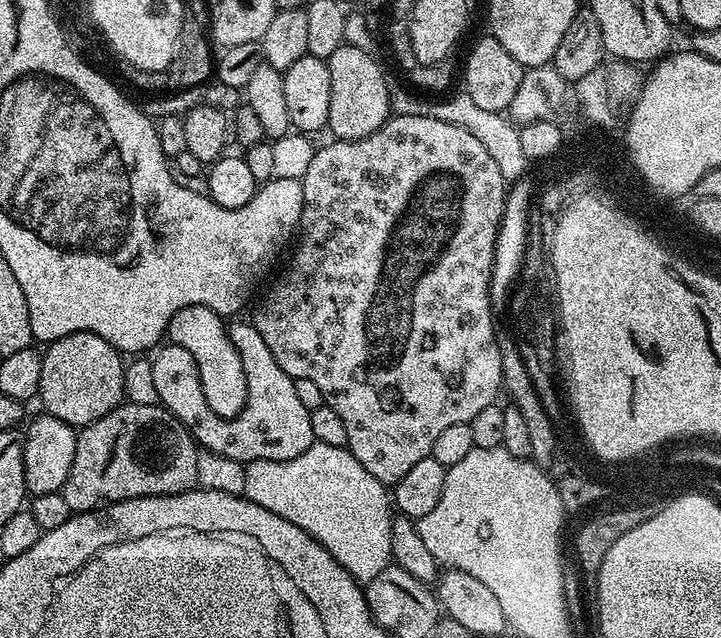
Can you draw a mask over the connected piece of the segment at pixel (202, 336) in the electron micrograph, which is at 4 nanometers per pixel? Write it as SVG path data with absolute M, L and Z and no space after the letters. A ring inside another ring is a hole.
M191 304L173 314L166 336L171 343L182 346L182 350L186 350L195 362L208 409L215 416L231 418L244 409L244 403L248 400L248 376L239 351L231 340L229 325L224 324L224 320L221 313L205 304Z

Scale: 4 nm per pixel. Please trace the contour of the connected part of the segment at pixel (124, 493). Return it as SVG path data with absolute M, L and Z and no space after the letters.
M121 402L114 410L110 410L110 414L106 414L102 418L95 420L93 424L83 425L79 429L76 438L76 449L74 450L74 462L70 466L70 474L66 478L62 489L66 498L66 506L70 506L73 514L81 512L95 512L110 504L121 504L124 500L133 500L134 498L142 498L143 496L173 496L174 494L182 494L190 492L197 487L198 478L198 444L194 439L193 433L181 421L177 420L167 408L159 403L154 405L136 405L129 402Z

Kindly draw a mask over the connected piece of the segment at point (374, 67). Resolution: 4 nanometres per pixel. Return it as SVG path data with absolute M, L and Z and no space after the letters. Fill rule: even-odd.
M344 43L327 58L330 70L330 114L327 131L338 140L361 140L378 130L390 118L388 80L367 47Z

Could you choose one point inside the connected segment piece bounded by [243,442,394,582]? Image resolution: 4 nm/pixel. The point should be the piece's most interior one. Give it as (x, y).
(326, 492)

